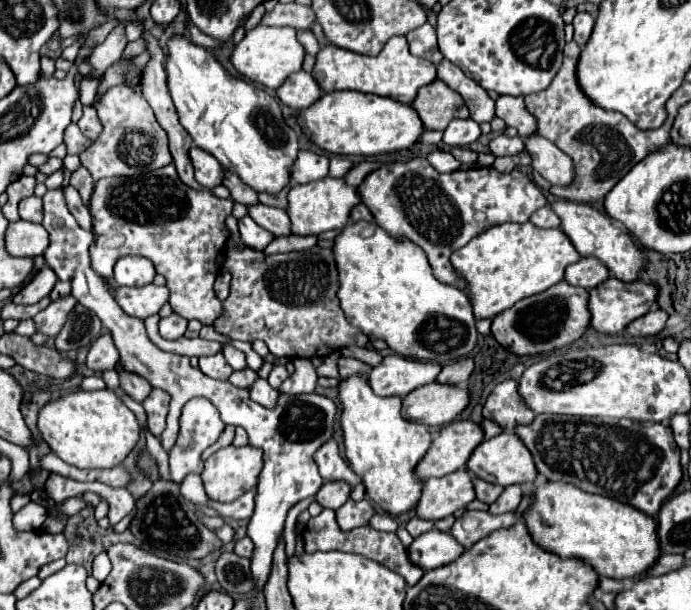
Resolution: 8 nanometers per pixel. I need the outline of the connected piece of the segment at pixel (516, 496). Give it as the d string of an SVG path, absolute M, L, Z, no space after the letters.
M508 486L502 494L500 494L500 498L494 502L494 504L490 504L490 514L504 514L504 512L512 512L512 510L516 510L516 506L520 504L520 500L522 500L522 490L520 490L520 486Z

